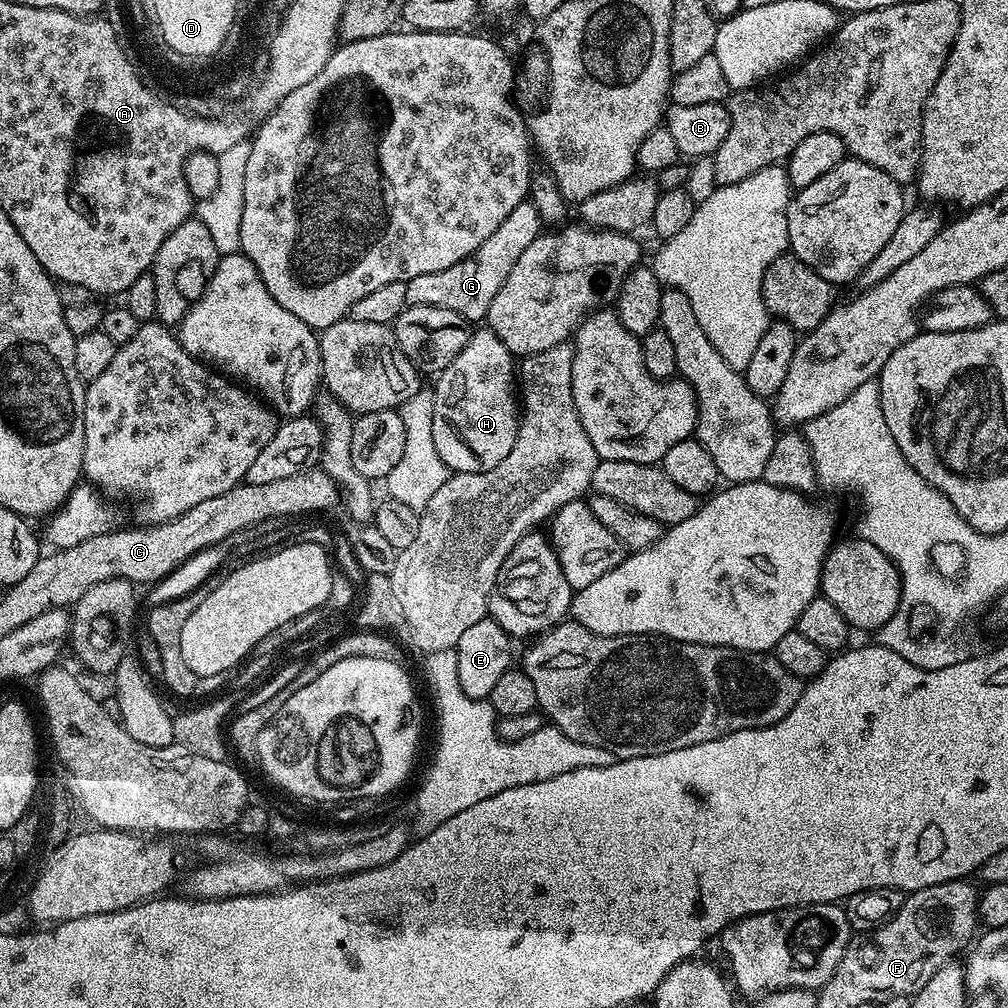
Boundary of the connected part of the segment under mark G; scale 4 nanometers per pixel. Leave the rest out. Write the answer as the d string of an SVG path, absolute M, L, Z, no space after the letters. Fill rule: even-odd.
M525 202L514 206L510 215L472 256L462 262L450 266L446 270L434 270L434 274L418 274L418 278L406 283L406 302L414 306L442 306L446 310L454 310L465 316L470 322L483 321L490 310L490 302L494 302L494 294L506 282L510 270L514 270L514 262L525 252L526 246L534 242L534 238L542 235L542 221L535 203Z

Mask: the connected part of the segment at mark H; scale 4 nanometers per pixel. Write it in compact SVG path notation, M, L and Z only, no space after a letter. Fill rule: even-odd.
M486 326L473 331L472 336L462 346L462 354L450 362L435 377L434 383L434 446L438 449L438 458L446 462L453 473L485 472L510 450L516 441L518 427L518 392L514 387L514 357L510 350Z

